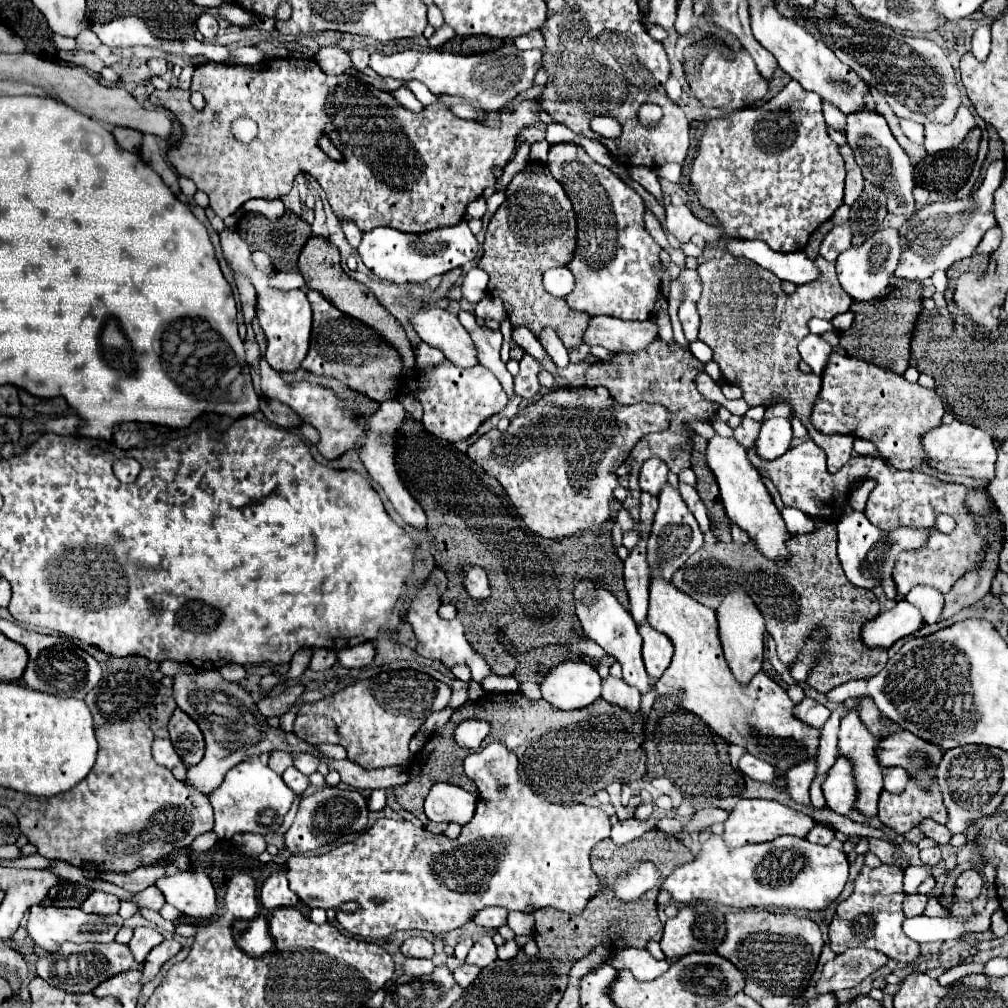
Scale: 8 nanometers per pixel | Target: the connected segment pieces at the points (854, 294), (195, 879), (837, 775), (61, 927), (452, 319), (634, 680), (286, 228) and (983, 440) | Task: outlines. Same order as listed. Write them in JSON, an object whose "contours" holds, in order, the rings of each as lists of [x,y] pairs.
{"contours":[[[[884,227],[878,229],[868,241],[858,247],[850,247],[848,251],[840,253],[836,259],[836,273],[842,289],[854,301],[876,301],[880,293],[888,287],[890,279],[894,277],[896,263],[900,261],[902,245],[900,245],[900,227]]],[[[184,871],[174,875],[164,875],[154,883],[166,897],[166,903],[174,905],[178,911],[190,917],[212,917],[216,913],[216,891],[204,871]]],[[[838,757],[834,767],[830,769],[826,781],[822,783],[822,791],[826,797],[826,807],[836,811],[838,815],[848,815],[858,797],[858,789],[854,787],[854,773],[852,763],[844,761],[844,757]]],[[[34,905],[34,907],[30,907],[26,931],[36,947],[40,947],[48,953],[54,953],[66,941],[72,941],[72,943],[86,943],[86,941],[110,943],[110,941],[114,941],[114,935],[118,933],[120,927],[122,927],[122,919],[118,915],[88,915],[80,909]]],[[[420,307],[410,313],[408,319],[418,337],[426,345],[440,349],[450,363],[464,369],[474,367],[478,363],[470,335],[460,325],[458,317],[452,315],[448,309]]],[[[590,581],[578,583],[574,589],[574,599],[576,599],[576,615],[584,627],[584,633],[596,641],[608,655],[614,655],[618,663],[622,665],[622,679],[636,687],[642,695],[650,691],[650,679],[642,661],[642,637],[638,633],[638,627],[632,619],[632,615],[616,601],[616,597],[600,587],[594,587]]],[[[246,213],[238,225],[236,225],[238,235],[250,243],[250,247],[256,251],[266,251],[272,259],[272,263],[276,265],[276,271],[298,271],[298,255],[302,251],[302,247],[306,245],[306,241],[310,239],[312,231],[310,225],[304,223],[298,215],[282,215],[280,219],[272,221],[260,213]]],[[[954,421],[950,425],[940,425],[932,431],[928,431],[922,439],[928,461],[934,469],[948,473],[948,475],[968,475],[974,479],[984,479],[984,481],[992,481],[992,477],[996,475],[996,447],[994,447],[994,439],[984,433],[978,427]]]]}

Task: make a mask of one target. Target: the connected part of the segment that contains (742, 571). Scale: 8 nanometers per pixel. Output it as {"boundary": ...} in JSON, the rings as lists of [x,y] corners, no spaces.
{"boundary":[[[828,523],[828,525],[814,529],[812,533],[792,535],[786,541],[786,547],[790,547],[790,557],[782,559],[782,561],[772,561],[756,549],[754,541],[748,541],[744,545],[720,543],[720,541],[712,543],[712,545],[702,543],[702,547],[692,557],[688,557],[688,561],[674,573],[672,583],[710,609],[716,609],[720,605],[720,595],[726,595],[732,587],[742,587],[754,599],[758,609],[762,611],[762,615],[766,619],[766,629],[776,641],[778,657],[786,665],[792,665],[800,657],[812,631],[824,629],[828,633],[822,643],[824,651],[820,651],[816,665],[812,667],[812,671],[808,673],[808,679],[806,679],[806,683],[820,693],[826,693],[846,681],[852,681],[852,679],[870,679],[870,677],[878,675],[888,661],[888,649],[880,649],[880,647],[870,649],[868,645],[864,645],[860,633],[862,633],[862,625],[866,625],[872,617],[878,617],[880,605],[872,591],[854,587],[846,579],[842,565],[836,557],[836,525]]]}

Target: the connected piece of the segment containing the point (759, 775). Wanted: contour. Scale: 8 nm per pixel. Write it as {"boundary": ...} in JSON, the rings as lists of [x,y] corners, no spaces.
{"boundary":[[[746,753],[738,761],[738,767],[744,771],[744,775],[748,775],[754,781],[762,781],[762,783],[772,783],[774,775],[776,775],[776,769],[772,765],[768,765],[766,761],[762,761],[750,753]]]}

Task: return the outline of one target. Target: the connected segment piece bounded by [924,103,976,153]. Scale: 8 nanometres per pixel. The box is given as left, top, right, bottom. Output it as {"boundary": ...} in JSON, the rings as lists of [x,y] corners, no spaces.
{"boundary":[[[960,103],[960,109],[956,117],[944,125],[944,123],[926,123],[924,125],[924,147],[928,153],[938,153],[956,147],[966,133],[974,127],[974,117],[968,111],[964,103]]]}

